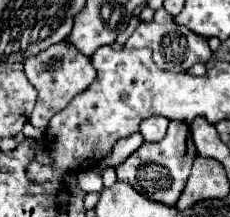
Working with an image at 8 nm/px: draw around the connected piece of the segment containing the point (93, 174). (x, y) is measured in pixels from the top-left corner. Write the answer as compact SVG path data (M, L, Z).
M84 169L84 173L78 173L76 187L84 193L98 193L104 187L100 171L98 169Z

